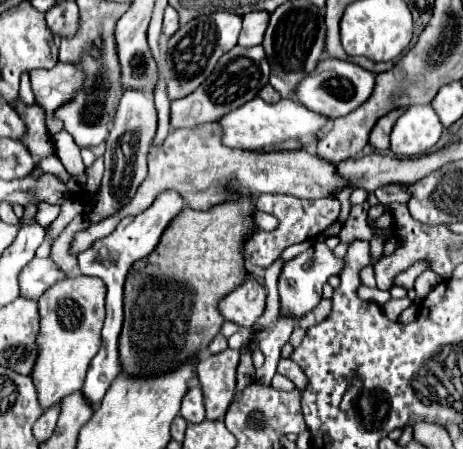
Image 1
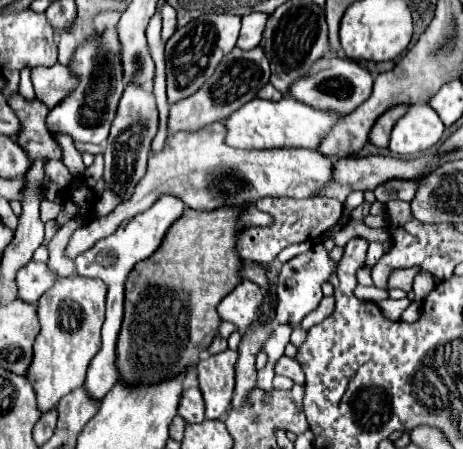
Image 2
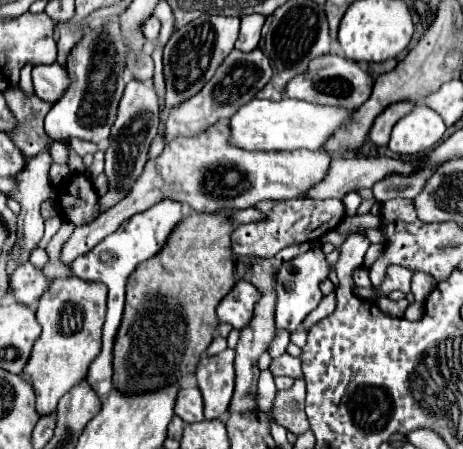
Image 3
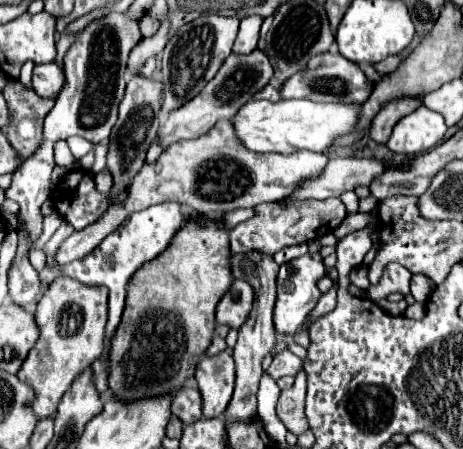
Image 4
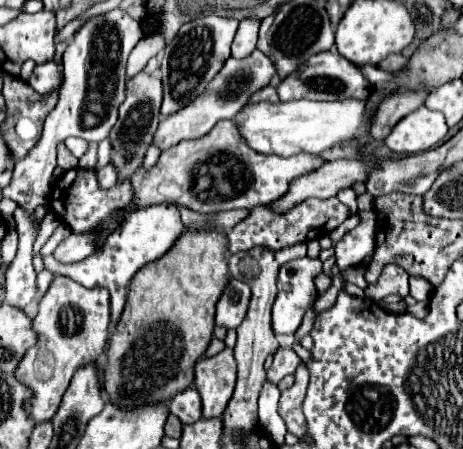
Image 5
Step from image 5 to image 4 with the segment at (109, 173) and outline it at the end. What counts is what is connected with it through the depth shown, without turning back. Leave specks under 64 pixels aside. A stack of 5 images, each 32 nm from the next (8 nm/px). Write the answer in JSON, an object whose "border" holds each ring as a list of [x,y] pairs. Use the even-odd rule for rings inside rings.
{"border":[[[106,169],[95,176],[95,183],[97,190],[101,193],[108,193],[114,184],[110,172]]]}

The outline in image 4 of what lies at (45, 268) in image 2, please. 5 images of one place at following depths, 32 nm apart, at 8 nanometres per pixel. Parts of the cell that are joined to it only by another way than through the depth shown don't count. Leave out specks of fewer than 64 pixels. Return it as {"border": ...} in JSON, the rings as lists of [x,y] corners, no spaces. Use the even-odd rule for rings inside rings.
{"border":[[[20,234],[16,260],[8,270],[8,296],[18,306],[26,306],[34,302],[42,292],[40,276],[28,260],[28,252],[30,252],[30,242],[26,240],[26,234]]]}

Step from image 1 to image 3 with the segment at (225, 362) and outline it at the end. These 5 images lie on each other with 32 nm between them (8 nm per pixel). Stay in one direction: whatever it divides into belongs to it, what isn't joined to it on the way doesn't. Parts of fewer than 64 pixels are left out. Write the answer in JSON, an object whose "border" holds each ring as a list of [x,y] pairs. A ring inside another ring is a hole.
{"border":[[[226,348],[216,356],[204,356],[196,366],[206,418],[224,418],[228,412],[235,385],[234,359],[235,351]]]}

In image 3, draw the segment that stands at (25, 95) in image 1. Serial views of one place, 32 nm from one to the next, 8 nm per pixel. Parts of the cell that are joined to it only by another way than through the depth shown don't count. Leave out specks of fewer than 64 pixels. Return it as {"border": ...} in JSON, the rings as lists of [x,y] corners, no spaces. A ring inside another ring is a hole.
{"border":[[[24,66],[22,68],[22,74],[20,74],[20,90],[24,92],[24,94],[34,94],[34,88],[32,88],[32,80],[30,80],[30,70],[32,70],[32,66]]]}

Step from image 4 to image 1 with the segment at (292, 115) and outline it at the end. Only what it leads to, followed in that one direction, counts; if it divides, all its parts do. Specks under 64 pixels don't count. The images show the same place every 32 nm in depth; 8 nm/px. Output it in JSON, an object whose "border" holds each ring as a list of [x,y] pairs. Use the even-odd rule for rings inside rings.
{"border":[[[254,98],[240,108],[228,112],[220,122],[222,128],[222,144],[230,148],[242,148],[242,150],[258,150],[264,146],[278,144],[282,140],[298,138],[306,146],[316,144],[316,132],[326,130],[330,120],[326,116],[320,116],[308,108],[304,108],[300,102],[294,100],[280,100],[276,104],[268,104],[262,98]]]}

